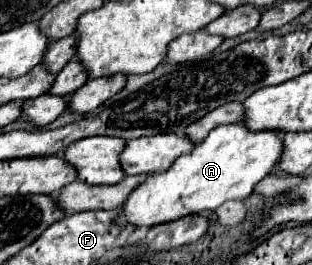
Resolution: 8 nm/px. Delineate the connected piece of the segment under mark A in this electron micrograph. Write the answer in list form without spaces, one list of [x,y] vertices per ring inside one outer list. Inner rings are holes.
[[[243,121],[221,125],[197,143],[193,153],[181,155],[167,171],[161,171],[141,183],[125,201],[117,223],[131,223],[137,227],[153,227],[189,213],[215,211],[227,201],[245,201],[251,197],[255,185],[277,169],[283,153],[283,131],[263,129],[253,131]]]

